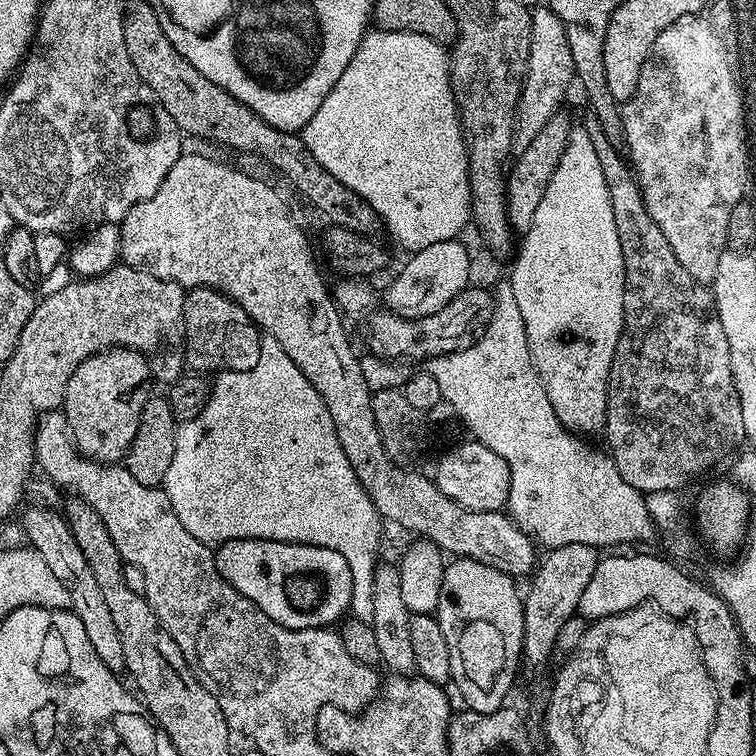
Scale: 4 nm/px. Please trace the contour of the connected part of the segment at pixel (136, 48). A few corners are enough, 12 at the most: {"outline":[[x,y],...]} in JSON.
{"outline":[[151,3],[127,9],[126,48],[181,133],[254,152],[333,225],[382,221],[313,158],[174,46]]}

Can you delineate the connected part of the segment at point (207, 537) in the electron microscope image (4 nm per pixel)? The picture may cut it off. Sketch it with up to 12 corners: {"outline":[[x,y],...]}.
{"outline":[[277,340],[215,377],[162,487],[203,544],[338,550],[371,624],[382,517]]}

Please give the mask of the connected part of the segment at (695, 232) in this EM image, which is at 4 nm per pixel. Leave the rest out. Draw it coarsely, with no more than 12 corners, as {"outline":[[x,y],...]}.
{"outline":[[713,21],[666,26],[624,148],[674,258],[711,285],[746,184]]}

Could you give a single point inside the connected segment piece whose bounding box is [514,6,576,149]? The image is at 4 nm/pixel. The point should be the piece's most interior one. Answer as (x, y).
(551, 69)

